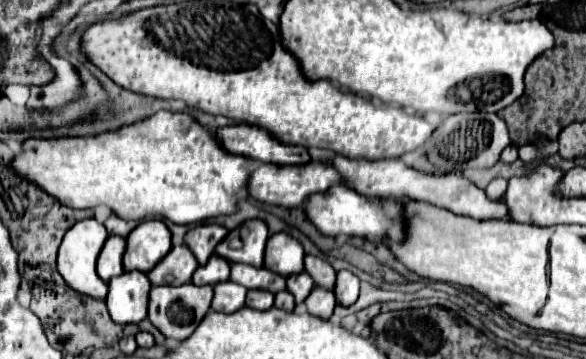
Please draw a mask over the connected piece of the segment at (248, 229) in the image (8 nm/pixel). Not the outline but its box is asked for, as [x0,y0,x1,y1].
[214,220,268,266]

